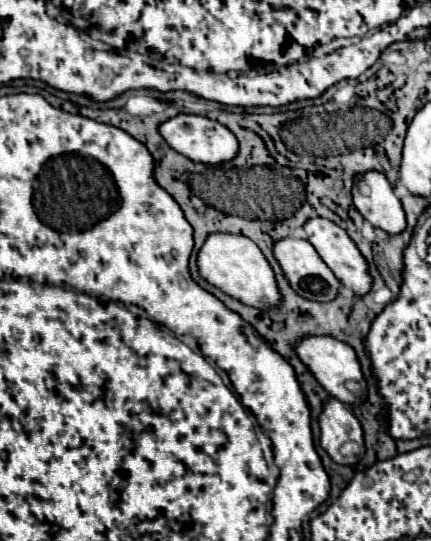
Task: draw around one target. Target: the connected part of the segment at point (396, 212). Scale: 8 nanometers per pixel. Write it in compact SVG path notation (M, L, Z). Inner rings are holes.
M365 171L355 177L353 203L357 211L373 225L387 233L401 233L405 213L391 183L381 171Z

